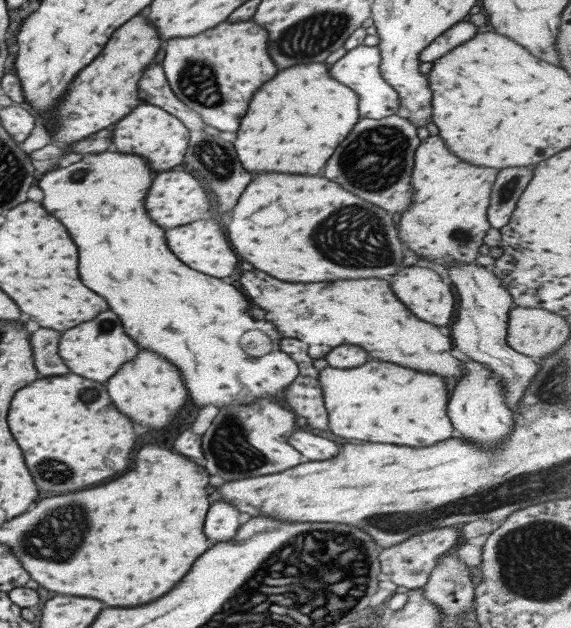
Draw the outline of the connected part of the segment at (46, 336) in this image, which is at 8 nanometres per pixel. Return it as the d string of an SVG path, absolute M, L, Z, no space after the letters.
M38 329L30 335L30 347L32 347L32 359L34 369L38 375L64 375L68 373L66 365L56 353L56 343L58 343L58 333L52 329Z

